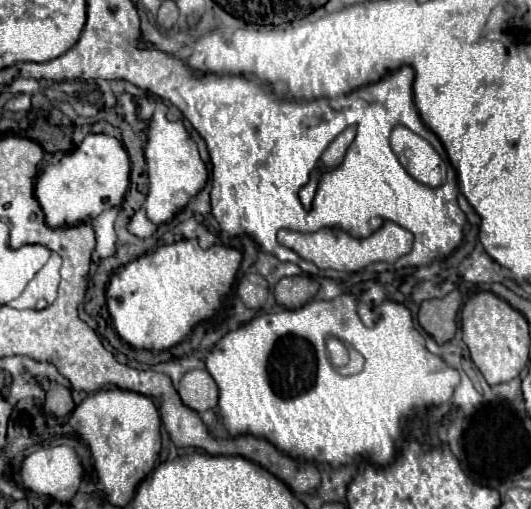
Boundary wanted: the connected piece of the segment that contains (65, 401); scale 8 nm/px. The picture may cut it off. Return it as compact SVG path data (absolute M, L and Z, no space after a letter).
M42 378L38 380L38 384L44 388L46 392L46 400L44 400L44 412L46 414L54 414L54 416L66 416L72 412L74 408L74 402L72 402L72 396L70 396L70 388L66 386L60 386L48 378Z

